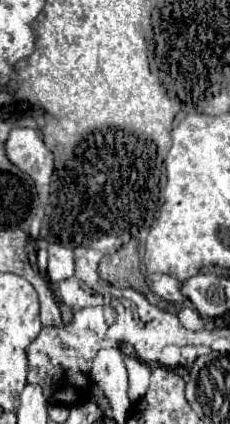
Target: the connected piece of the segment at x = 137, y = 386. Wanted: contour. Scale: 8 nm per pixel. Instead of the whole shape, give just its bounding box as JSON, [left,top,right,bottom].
[125,356,151,402]

